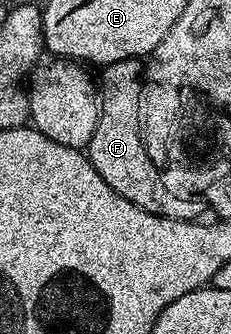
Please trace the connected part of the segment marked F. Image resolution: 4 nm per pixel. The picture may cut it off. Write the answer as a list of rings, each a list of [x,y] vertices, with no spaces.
[[[131,57],[118,59],[99,70],[100,114],[98,127],[94,127],[94,135],[86,147],[86,156],[94,171],[98,171],[98,175],[102,175],[102,179],[106,179],[106,183],[110,183],[110,187],[122,195],[122,199],[130,199],[130,203],[142,207],[142,211],[159,217],[191,221],[201,216],[200,212],[206,209],[205,202],[194,197],[179,197],[170,191],[170,187],[162,183],[160,173],[144,146],[142,113],[140,117],[140,96],[146,90],[144,66],[141,58]]]

